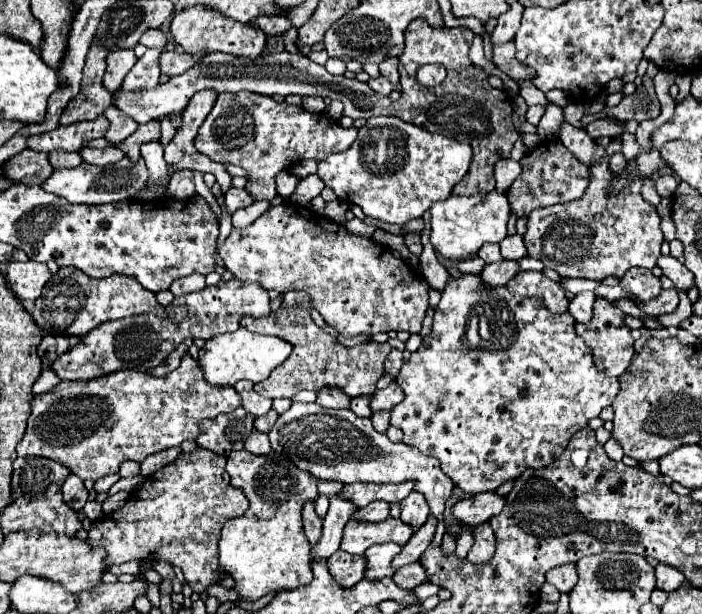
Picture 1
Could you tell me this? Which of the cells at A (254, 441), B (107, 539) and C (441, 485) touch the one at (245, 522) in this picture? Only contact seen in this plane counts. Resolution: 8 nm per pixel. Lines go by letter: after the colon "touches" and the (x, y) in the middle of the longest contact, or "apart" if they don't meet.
A: touches (256, 453)
B: touches (227, 521)
C: touches (307, 471)

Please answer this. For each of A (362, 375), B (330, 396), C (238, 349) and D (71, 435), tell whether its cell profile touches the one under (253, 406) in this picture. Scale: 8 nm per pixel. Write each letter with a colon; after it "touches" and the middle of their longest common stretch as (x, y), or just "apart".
A: touches (261, 394)
B: apart
C: touches (245, 379)
D: touches (238, 394)

